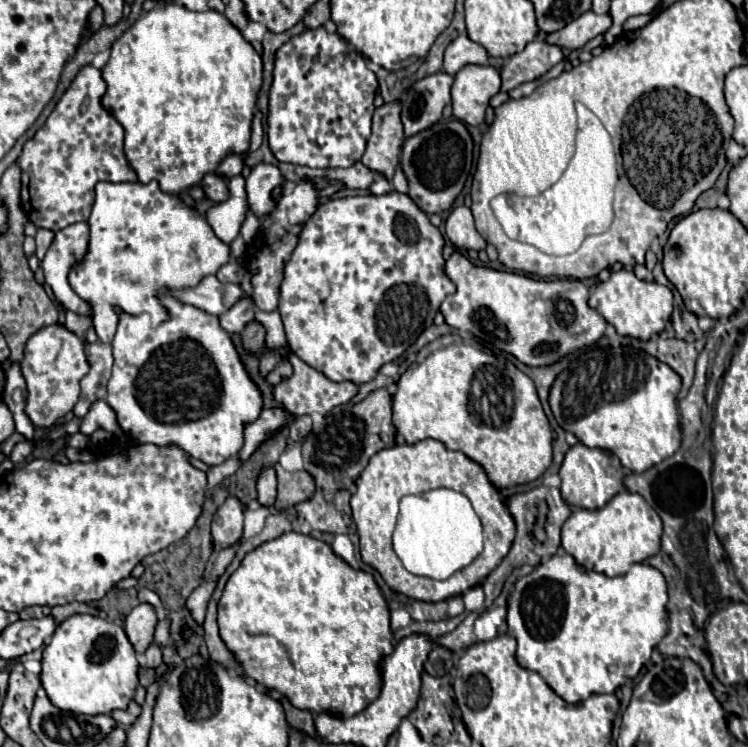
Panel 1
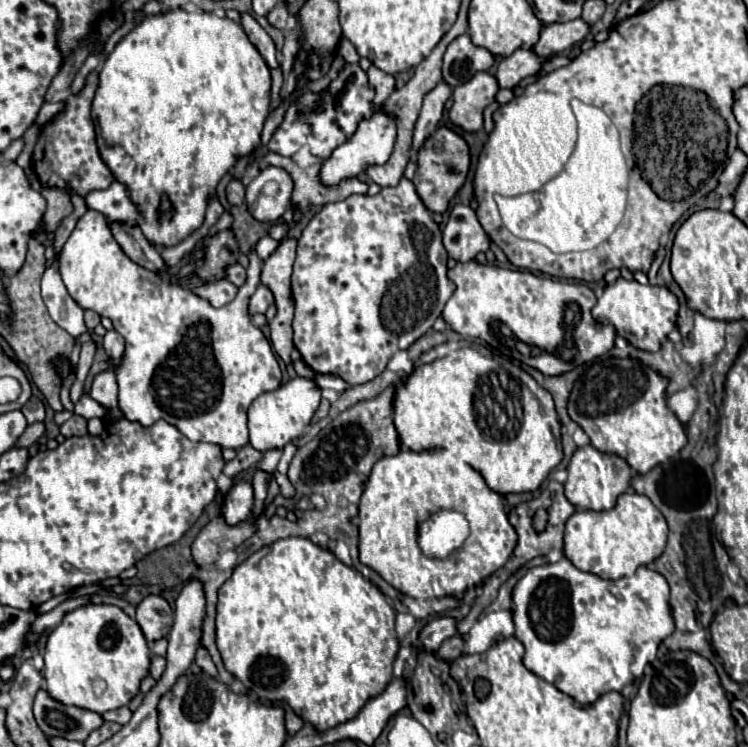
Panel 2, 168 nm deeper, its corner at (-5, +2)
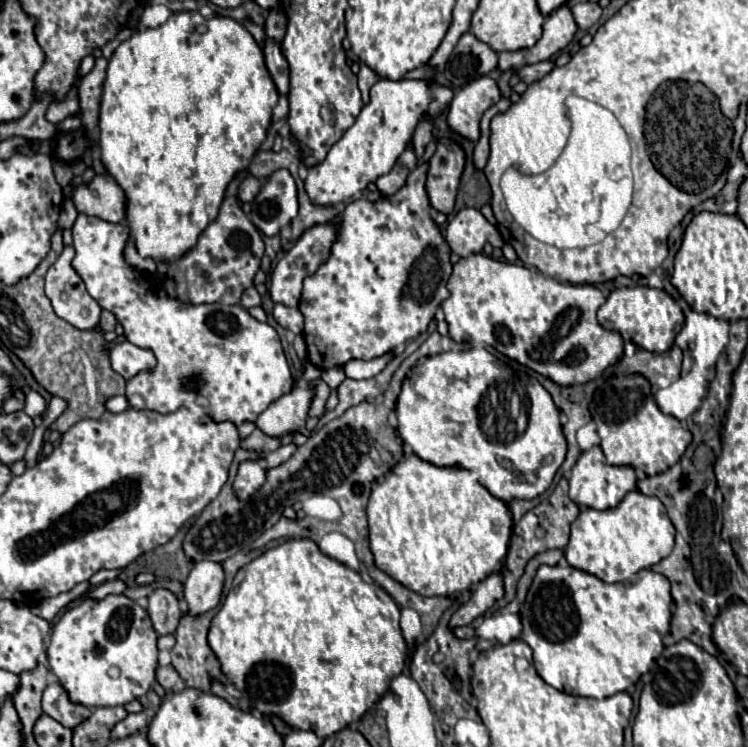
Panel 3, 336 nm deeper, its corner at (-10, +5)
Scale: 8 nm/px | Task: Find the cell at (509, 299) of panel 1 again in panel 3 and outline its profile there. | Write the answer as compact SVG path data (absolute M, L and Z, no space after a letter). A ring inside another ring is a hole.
M477 253L459 259L453 265L447 289L451 295L441 303L441 309L445 311L449 335L457 343L467 341L473 345L495 347L499 353L507 355L509 359L527 365L529 369L549 377L559 385L577 385L595 379L623 355L621 335L617 331L603 329L597 321L597 309L605 303L605 297L593 285L559 283L539 273L537 269L507 261L495 261L487 255Z

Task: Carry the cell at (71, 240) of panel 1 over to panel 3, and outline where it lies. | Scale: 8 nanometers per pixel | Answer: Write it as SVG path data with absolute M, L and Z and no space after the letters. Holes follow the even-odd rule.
M79 213L73 225L73 269L87 285L89 295L107 311L111 311L125 329L125 337L143 349L155 353L157 365L149 371L141 371L127 381L125 397L133 409L149 409L157 413L173 413L179 407L187 407L193 413L207 415L215 423L231 421L235 427L241 423L255 423L261 411L267 409L271 399L291 391L293 377L289 363L285 359L279 335L267 323L257 321L241 305L221 305L221 303L201 303L193 305L169 295L157 295L151 277L125 261L125 245L129 241L129 227L107 223L99 217L89 217Z

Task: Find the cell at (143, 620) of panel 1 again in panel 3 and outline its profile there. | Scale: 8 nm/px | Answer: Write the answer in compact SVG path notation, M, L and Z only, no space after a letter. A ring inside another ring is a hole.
M155 589L149 595L147 613L149 613L149 617L153 621L153 627L159 635L175 633L175 629L179 625L179 619L181 619L177 597L167 589Z

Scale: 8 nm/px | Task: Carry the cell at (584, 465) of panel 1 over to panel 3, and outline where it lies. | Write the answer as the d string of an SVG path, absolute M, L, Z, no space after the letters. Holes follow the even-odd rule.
M591 447L589 451L583 451L573 467L573 475L569 479L569 497L577 505L593 507L593 509L611 509L615 507L629 491L635 489L637 477L635 471L629 465L609 465L605 461L605 455L601 447Z

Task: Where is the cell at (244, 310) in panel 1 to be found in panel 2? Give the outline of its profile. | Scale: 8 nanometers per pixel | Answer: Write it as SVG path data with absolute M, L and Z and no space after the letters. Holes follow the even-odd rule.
M260 284L254 296L250 298L250 314L264 314L270 304L274 304L274 294L268 286Z

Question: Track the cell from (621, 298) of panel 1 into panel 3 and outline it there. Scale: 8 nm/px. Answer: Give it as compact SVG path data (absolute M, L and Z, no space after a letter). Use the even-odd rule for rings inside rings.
M643 285L621 287L611 291L607 301L599 307L597 317L599 317L599 323L607 321L607 325L617 329L625 339L655 353L663 353L671 349L673 339L681 331L683 319L685 319L681 307L673 301L671 295L667 295L663 289L653 289Z

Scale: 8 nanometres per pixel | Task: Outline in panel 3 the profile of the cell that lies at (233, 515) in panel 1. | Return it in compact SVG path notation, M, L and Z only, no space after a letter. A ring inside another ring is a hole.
M243 461L239 465L233 489L239 501L247 501L253 493L259 491L259 487L265 483L265 467L259 461Z

